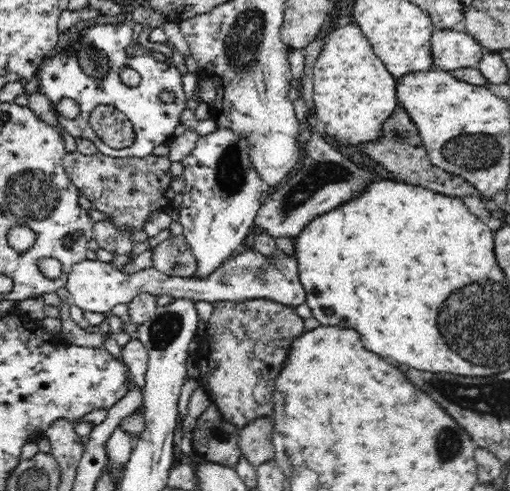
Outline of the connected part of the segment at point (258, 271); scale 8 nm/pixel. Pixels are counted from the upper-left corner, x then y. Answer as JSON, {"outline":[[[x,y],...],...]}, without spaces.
{"outline":[[[246,249],[244,253],[234,254],[224,261],[217,270],[210,272],[206,277],[171,276],[154,267],[126,274],[115,268],[111,262],[86,259],[73,265],[65,287],[69,291],[69,301],[78,305],[84,312],[99,314],[112,311],[118,303],[130,303],[142,292],[155,296],[171,295],[175,299],[211,304],[217,301],[241,302],[256,298],[272,299],[290,307],[305,303],[305,289],[299,280],[295,254],[284,256],[279,249],[274,257],[264,257],[255,249]]]}

